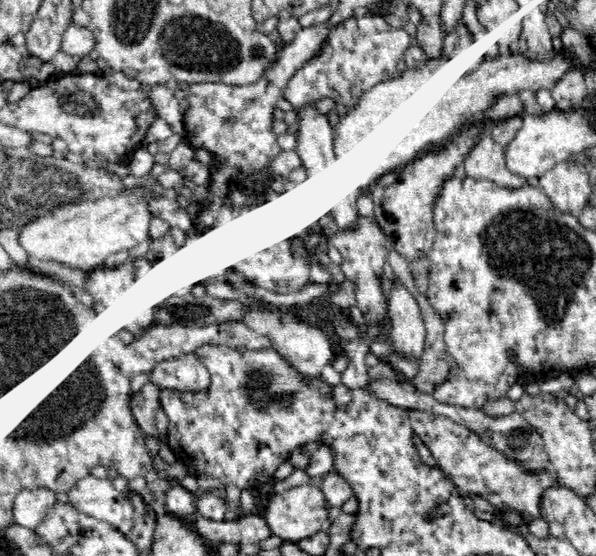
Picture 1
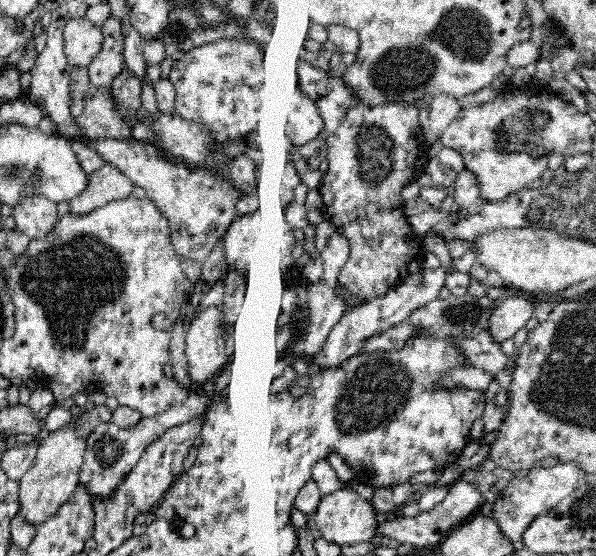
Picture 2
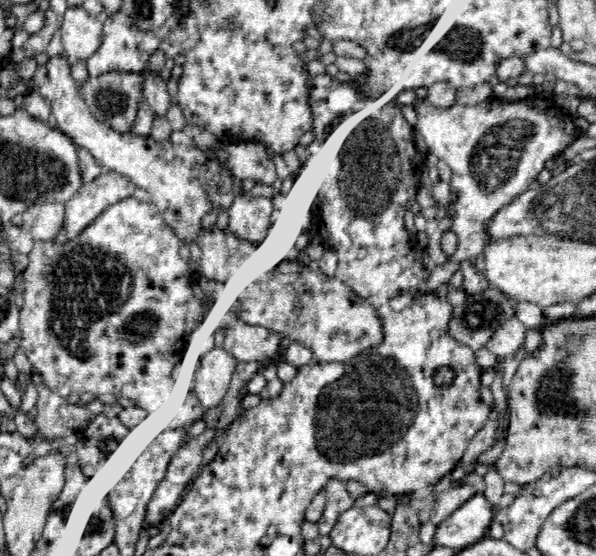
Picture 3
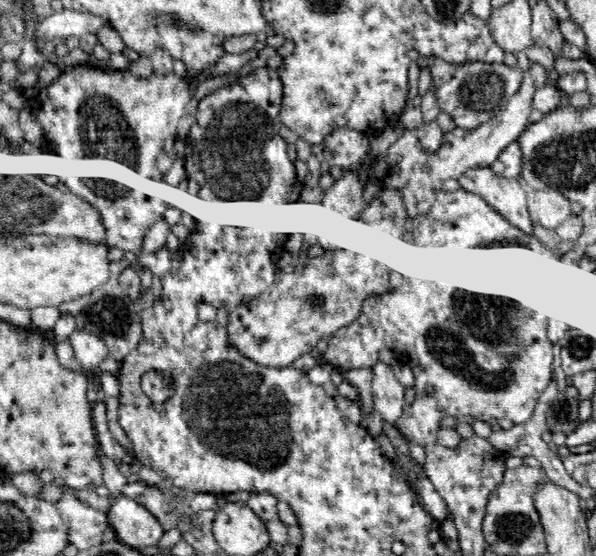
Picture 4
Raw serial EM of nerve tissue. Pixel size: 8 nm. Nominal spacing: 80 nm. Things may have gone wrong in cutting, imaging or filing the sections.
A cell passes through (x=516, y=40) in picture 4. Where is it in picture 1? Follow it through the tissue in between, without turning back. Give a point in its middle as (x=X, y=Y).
(x=498, y=15)

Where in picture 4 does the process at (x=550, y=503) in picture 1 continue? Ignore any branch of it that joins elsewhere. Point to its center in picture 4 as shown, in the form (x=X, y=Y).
(x=510, y=527)

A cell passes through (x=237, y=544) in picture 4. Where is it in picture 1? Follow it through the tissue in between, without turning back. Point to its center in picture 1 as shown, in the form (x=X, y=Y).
(x=299, y=513)

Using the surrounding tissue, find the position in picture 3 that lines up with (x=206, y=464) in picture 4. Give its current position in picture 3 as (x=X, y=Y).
(x=399, y=464)

